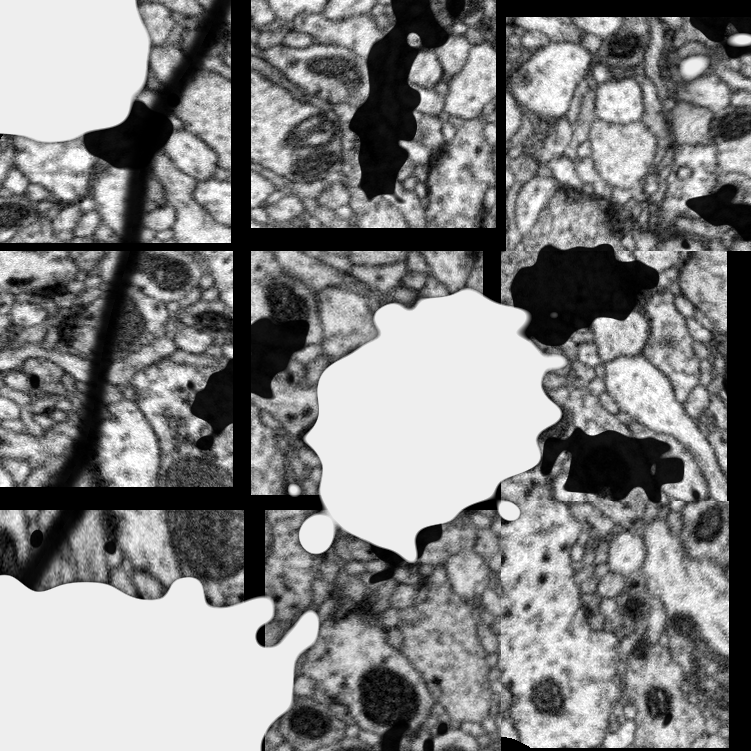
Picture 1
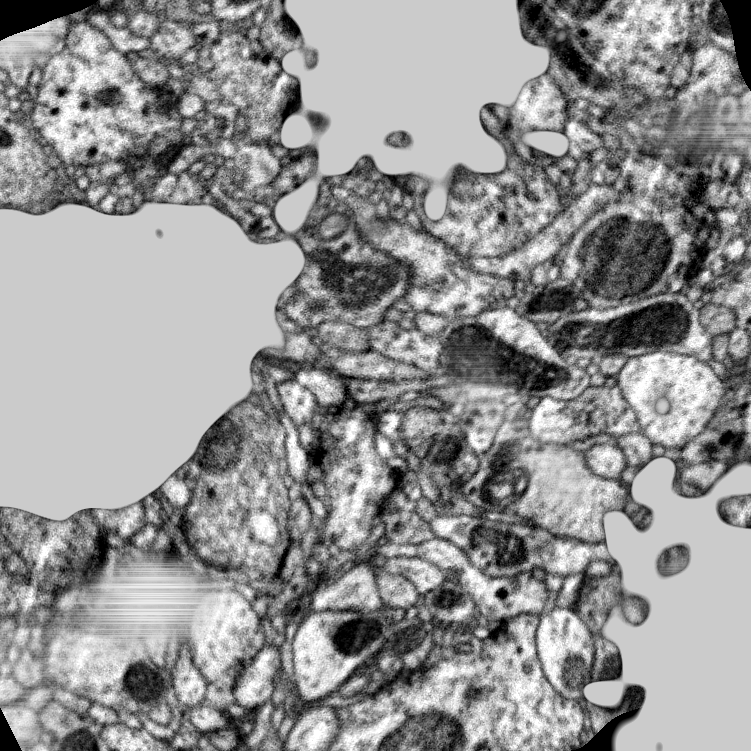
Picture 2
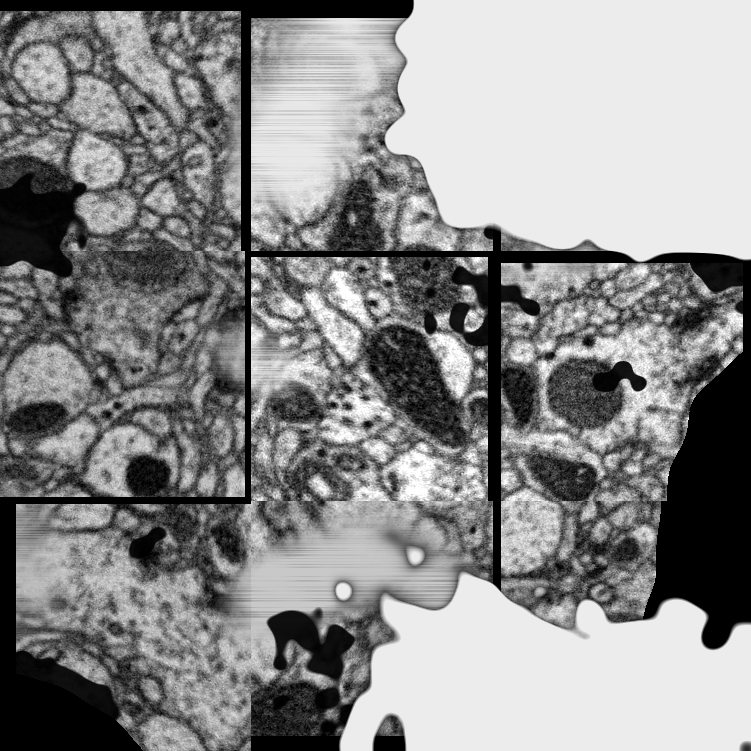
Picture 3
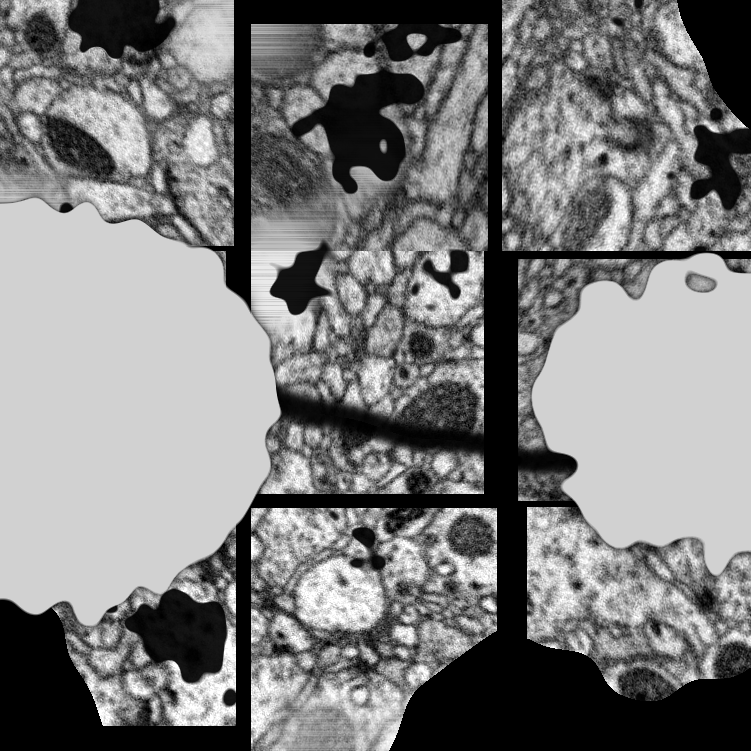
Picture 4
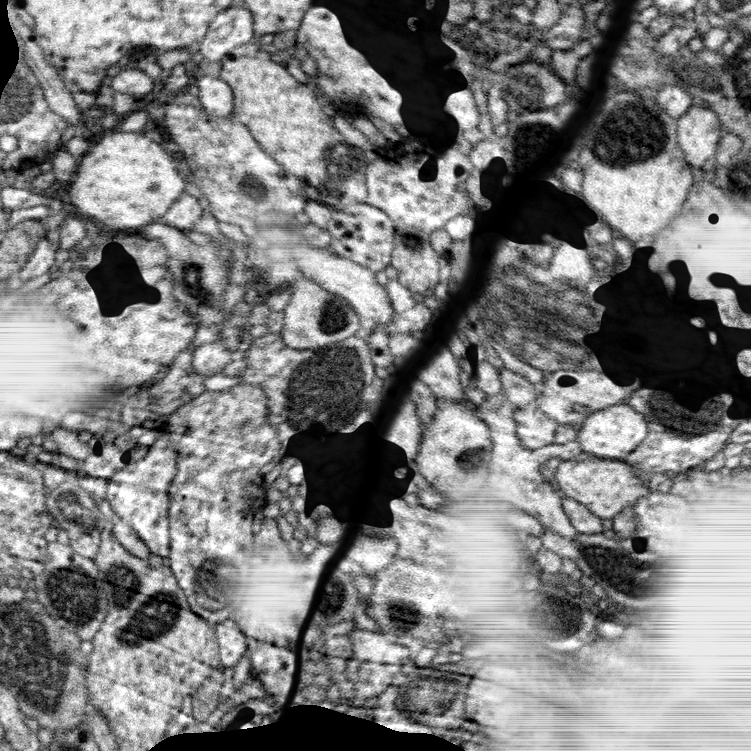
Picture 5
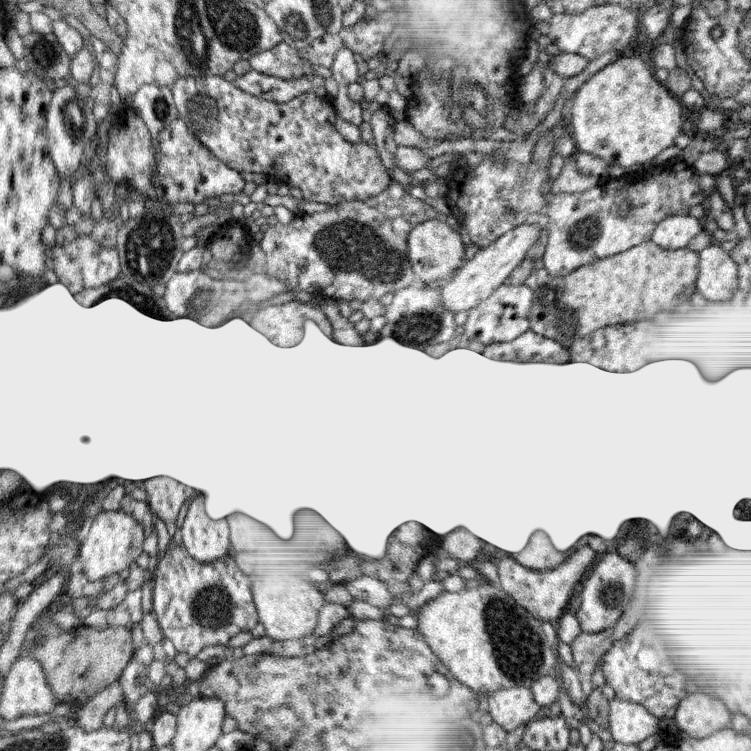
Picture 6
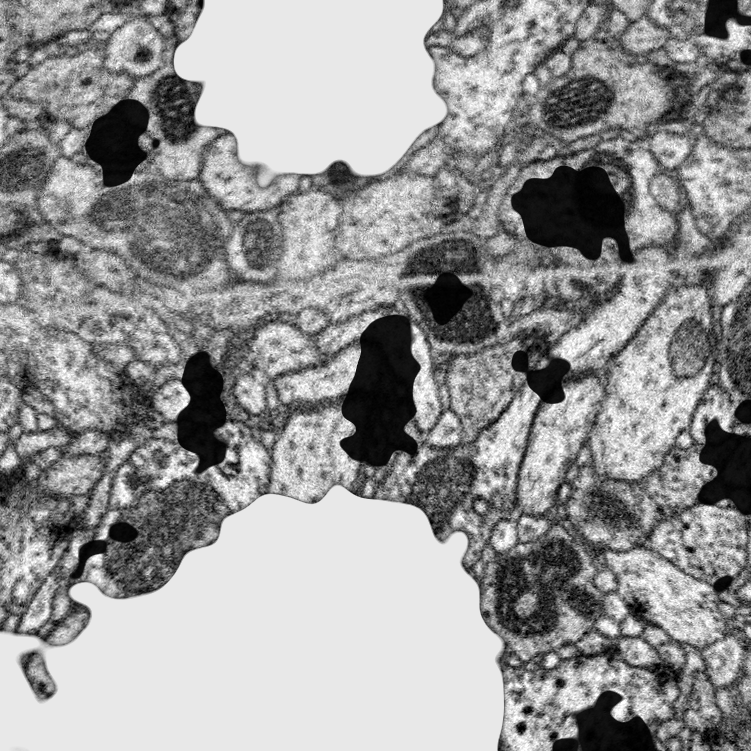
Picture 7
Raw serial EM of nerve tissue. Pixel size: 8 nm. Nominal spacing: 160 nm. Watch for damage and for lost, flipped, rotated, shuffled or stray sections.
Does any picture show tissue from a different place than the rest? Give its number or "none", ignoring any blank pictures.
7

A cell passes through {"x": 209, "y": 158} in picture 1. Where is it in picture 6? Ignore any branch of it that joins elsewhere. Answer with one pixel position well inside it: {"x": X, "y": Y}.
{"x": 675, "y": 232}

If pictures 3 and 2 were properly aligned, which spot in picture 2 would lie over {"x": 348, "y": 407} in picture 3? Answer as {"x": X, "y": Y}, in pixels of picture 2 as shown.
{"x": 483, "y": 417}

